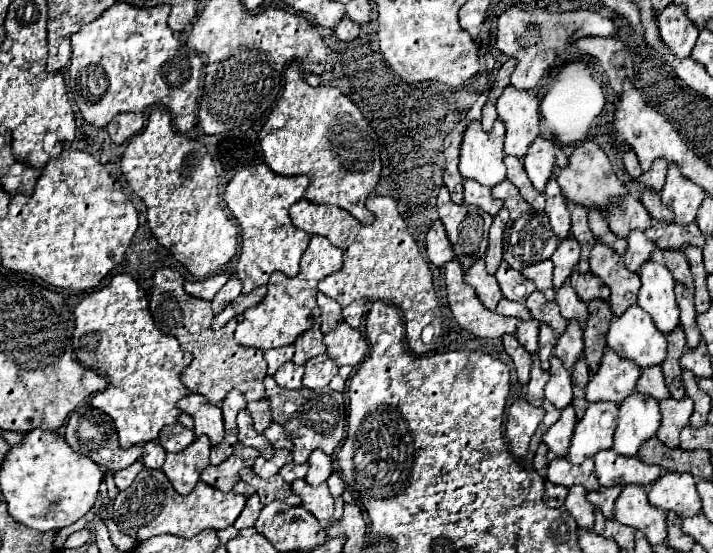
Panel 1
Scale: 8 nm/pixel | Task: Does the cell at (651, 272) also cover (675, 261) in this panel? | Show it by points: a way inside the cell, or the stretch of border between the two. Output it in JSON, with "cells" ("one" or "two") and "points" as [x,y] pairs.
{"cells":"two","points":[[651,260],[658,262],[660,265],[666,266],[669,269],[669,272],[671,272],[671,274],[673,275],[673,278],[676,280],[676,283]]}

